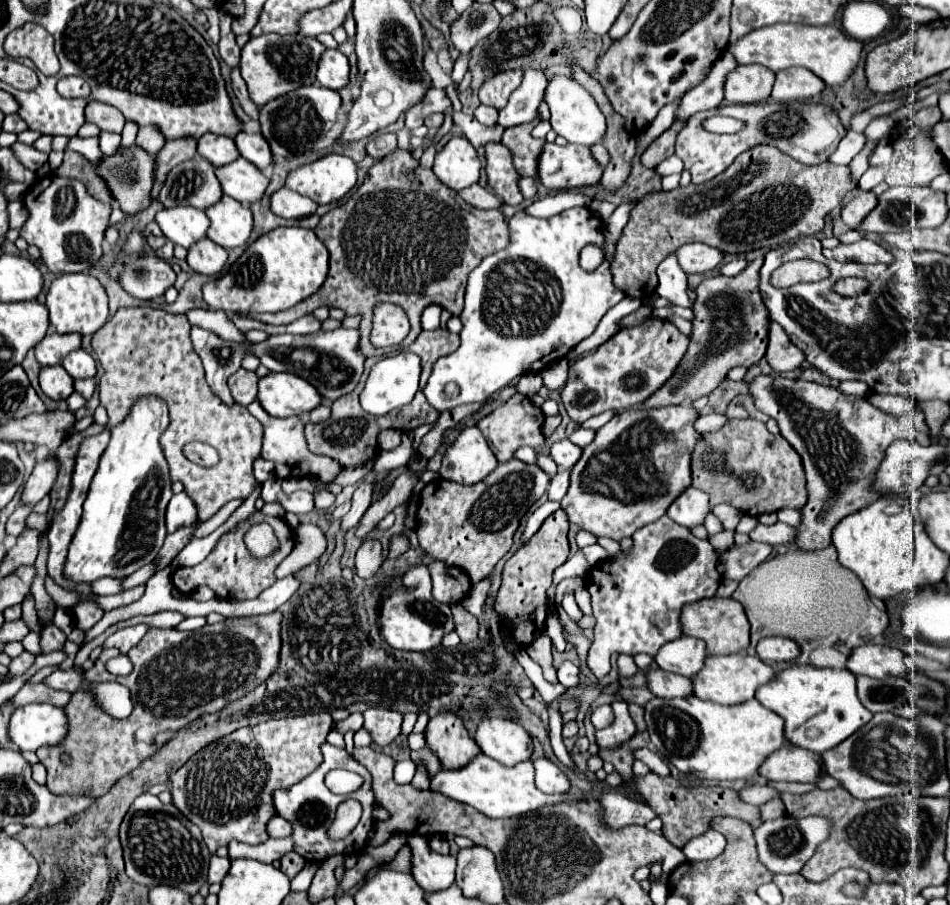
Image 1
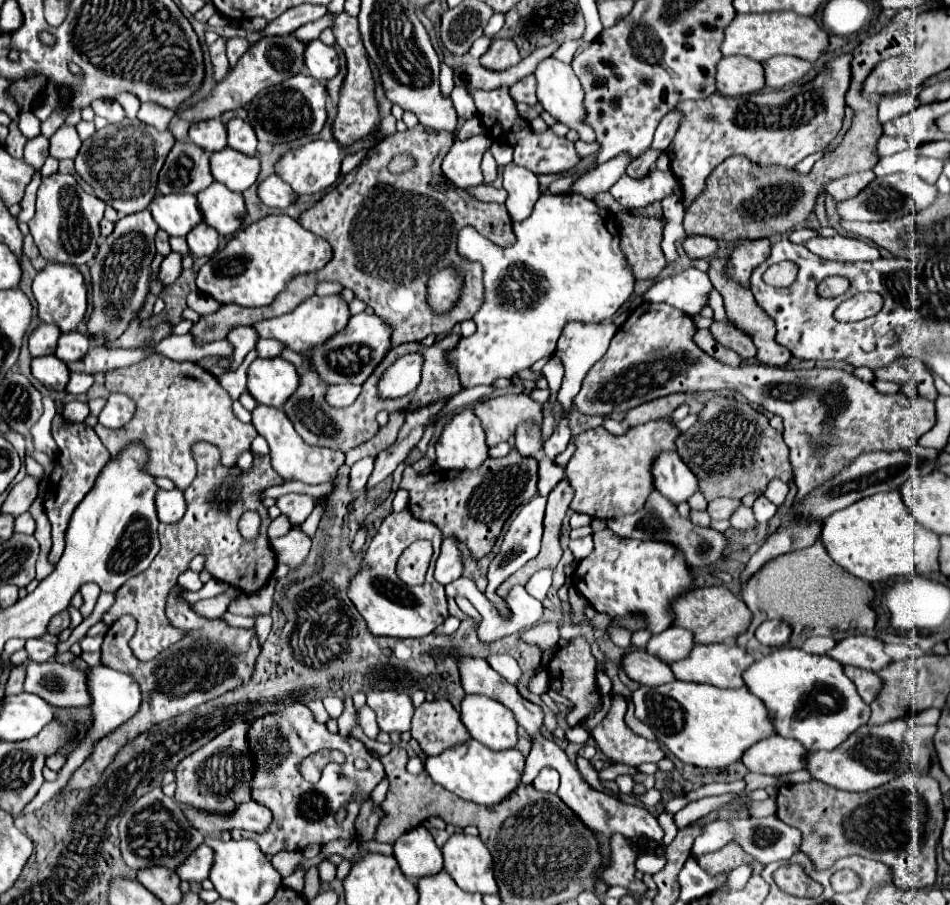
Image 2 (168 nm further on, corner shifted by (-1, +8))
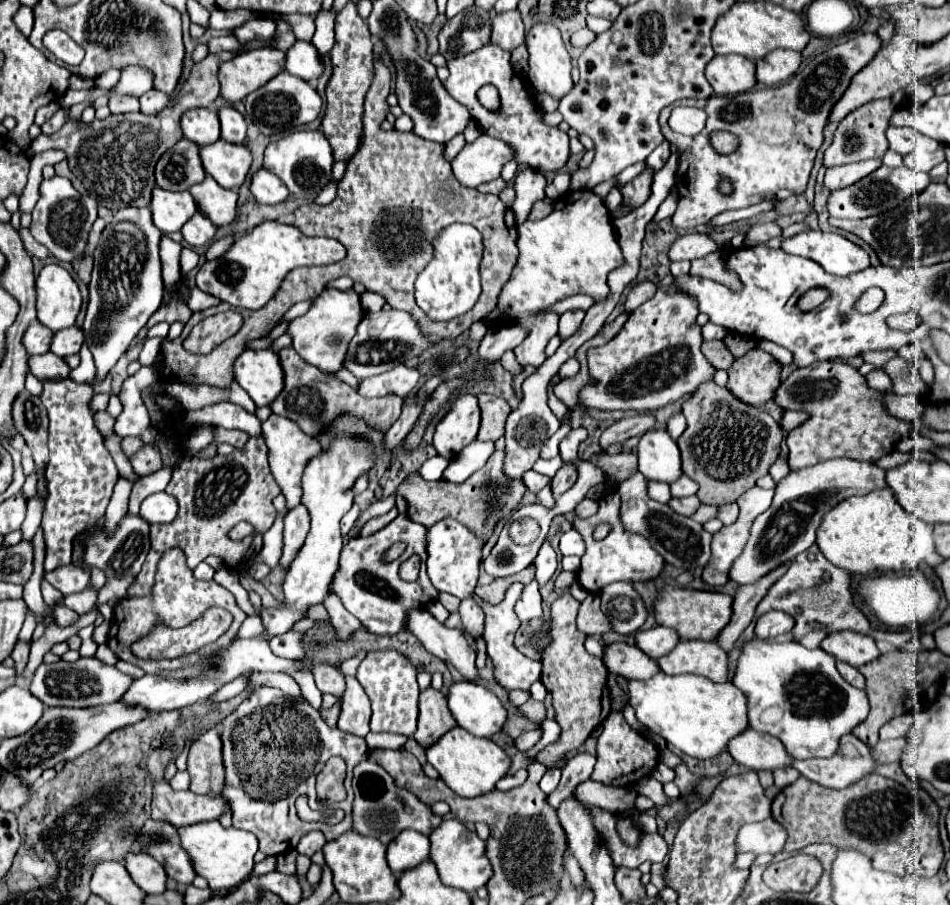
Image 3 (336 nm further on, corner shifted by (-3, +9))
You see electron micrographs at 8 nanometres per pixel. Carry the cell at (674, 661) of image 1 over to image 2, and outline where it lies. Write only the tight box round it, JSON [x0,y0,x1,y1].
[646,627,696,665]

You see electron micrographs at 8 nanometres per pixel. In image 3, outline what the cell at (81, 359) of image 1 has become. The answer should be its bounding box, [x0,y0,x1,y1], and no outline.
[50,326,84,356]

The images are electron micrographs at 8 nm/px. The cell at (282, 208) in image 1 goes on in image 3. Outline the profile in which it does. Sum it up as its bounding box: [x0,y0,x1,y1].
[250,168,288,204]

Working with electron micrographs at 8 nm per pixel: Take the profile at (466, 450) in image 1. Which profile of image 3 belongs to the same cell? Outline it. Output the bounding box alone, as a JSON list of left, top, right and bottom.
[434,394,480,458]

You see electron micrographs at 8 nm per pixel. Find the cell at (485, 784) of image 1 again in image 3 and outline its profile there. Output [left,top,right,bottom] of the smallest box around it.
[426,726,510,798]

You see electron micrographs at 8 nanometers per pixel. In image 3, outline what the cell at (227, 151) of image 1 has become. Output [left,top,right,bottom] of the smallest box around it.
[180,108,220,146]

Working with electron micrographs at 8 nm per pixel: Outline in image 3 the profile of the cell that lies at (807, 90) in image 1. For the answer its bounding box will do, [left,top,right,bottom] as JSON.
[756,50,802,86]

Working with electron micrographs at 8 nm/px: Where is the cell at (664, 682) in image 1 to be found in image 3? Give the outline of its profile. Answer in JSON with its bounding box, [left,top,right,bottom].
[602,642,660,680]

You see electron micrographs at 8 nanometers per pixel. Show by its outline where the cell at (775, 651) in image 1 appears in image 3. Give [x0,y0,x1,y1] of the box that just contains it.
[756,610,794,640]

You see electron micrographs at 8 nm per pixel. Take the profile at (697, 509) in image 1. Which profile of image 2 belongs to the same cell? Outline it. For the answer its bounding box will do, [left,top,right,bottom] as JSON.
[652,453,698,505]

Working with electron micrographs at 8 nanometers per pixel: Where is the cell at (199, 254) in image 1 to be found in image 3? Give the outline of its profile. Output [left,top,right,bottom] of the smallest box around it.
[182,212,216,248]

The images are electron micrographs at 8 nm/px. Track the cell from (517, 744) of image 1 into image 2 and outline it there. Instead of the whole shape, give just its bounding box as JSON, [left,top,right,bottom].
[460,695,518,751]

